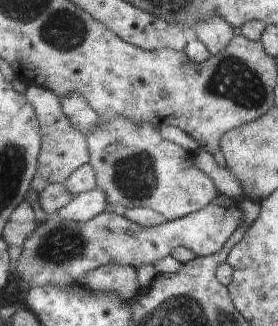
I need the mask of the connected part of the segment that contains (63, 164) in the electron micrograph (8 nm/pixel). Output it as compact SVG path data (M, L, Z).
M28 85L24 96L37 112L37 120L40 120L41 126L41 140L44 141L40 163L37 164L36 178L33 179L33 190L40 194L48 184L64 183L77 168L89 163L91 155L88 152L87 136L69 124L56 93L42 86Z

